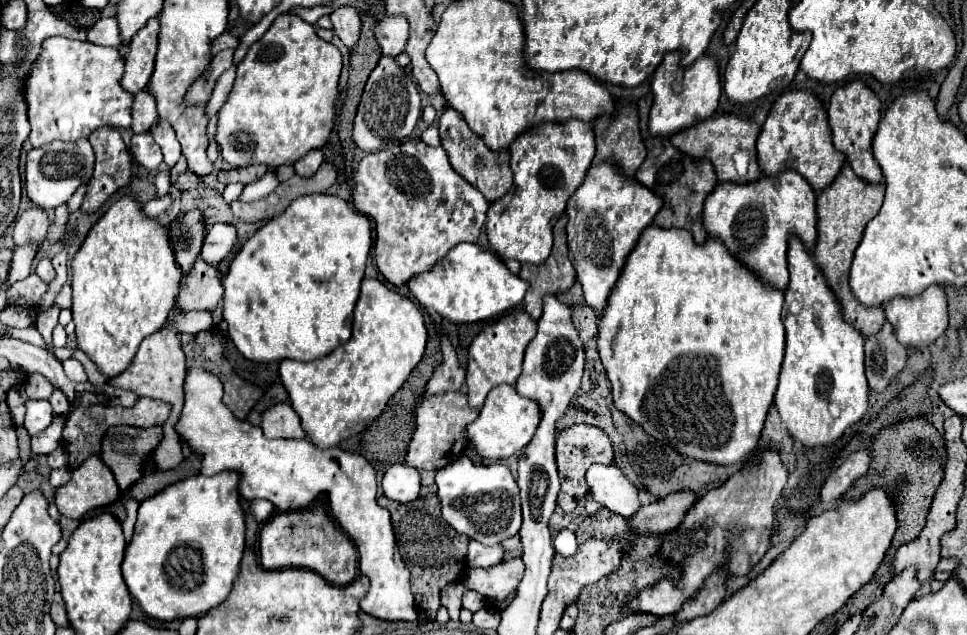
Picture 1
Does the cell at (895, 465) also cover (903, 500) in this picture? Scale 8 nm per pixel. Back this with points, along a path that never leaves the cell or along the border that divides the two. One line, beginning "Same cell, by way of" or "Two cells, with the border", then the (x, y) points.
Same cell, by way of (891, 482)

